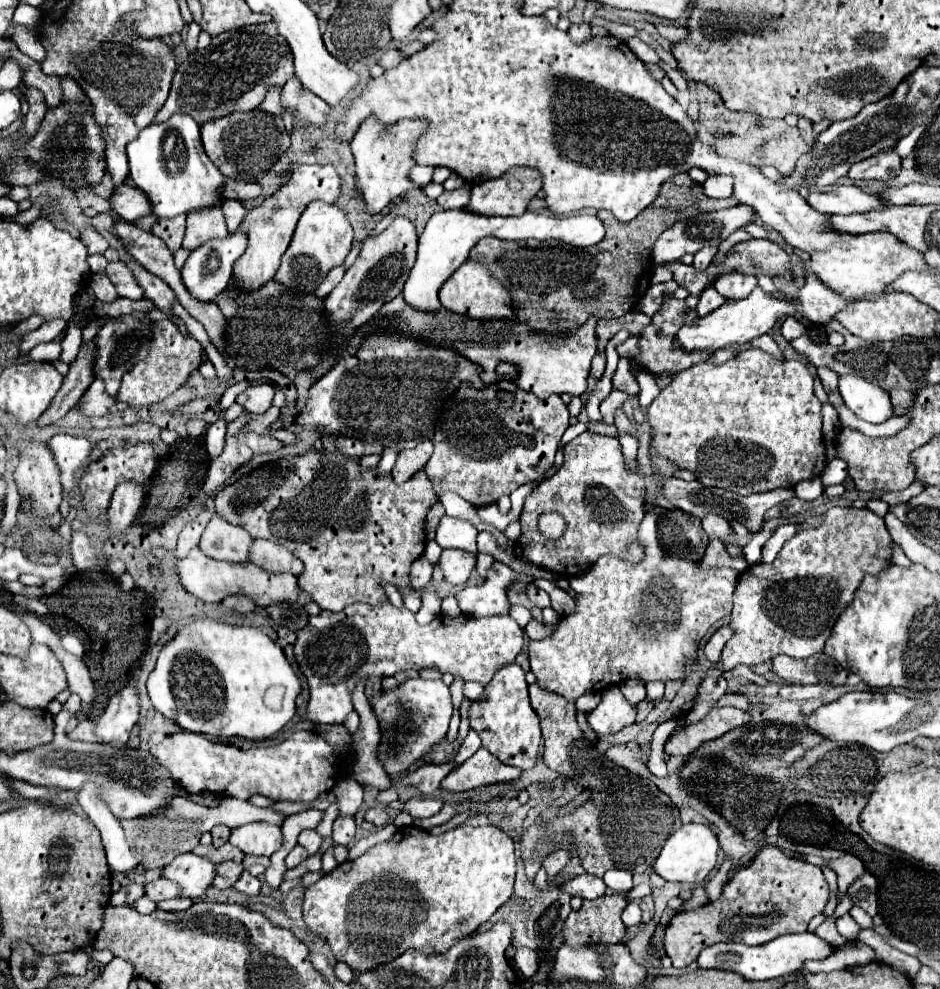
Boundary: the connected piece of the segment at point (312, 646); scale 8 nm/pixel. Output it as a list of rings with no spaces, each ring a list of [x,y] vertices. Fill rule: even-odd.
[[[360,602],[346,606],[342,612],[322,610],[320,616],[310,616],[308,624],[298,630],[294,654],[310,684],[308,720],[316,724],[342,724],[354,710],[352,690],[360,678],[386,678],[400,670],[436,668],[442,674],[450,672],[454,678],[486,686],[496,670],[516,660],[522,648],[522,628],[510,616],[440,616],[420,626],[404,606],[394,608],[390,602],[368,606]]]

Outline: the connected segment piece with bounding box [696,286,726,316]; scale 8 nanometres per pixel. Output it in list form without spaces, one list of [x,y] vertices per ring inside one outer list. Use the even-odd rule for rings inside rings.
[[[708,286],[708,288],[702,292],[702,298],[700,298],[698,304],[696,304],[696,314],[698,314],[698,316],[706,316],[706,314],[710,314],[712,310],[720,308],[724,302],[726,302],[726,300],[724,300],[712,286]]]

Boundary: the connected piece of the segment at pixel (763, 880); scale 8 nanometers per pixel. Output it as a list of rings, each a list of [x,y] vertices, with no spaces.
[[[764,846],[748,868],[742,868],[724,886],[722,896],[706,906],[676,912],[664,934],[664,948],[674,968],[684,968],[698,954],[718,942],[742,942],[758,946],[782,934],[804,932],[808,922],[824,912],[828,884],[820,866],[786,856],[776,846]]]

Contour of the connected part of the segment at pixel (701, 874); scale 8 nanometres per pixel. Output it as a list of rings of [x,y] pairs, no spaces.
[[[682,824],[664,844],[656,864],[654,872],[660,874],[668,882],[688,882],[688,884],[700,884],[706,880],[706,876],[716,866],[718,858],[718,838],[706,824]]]

